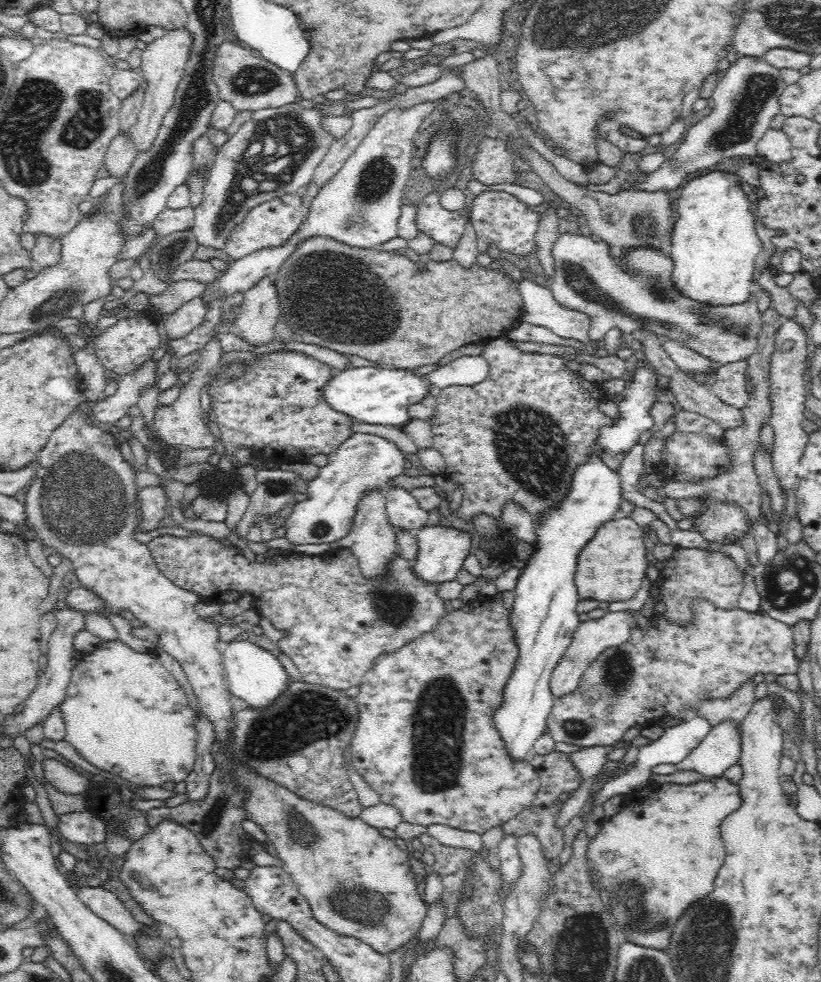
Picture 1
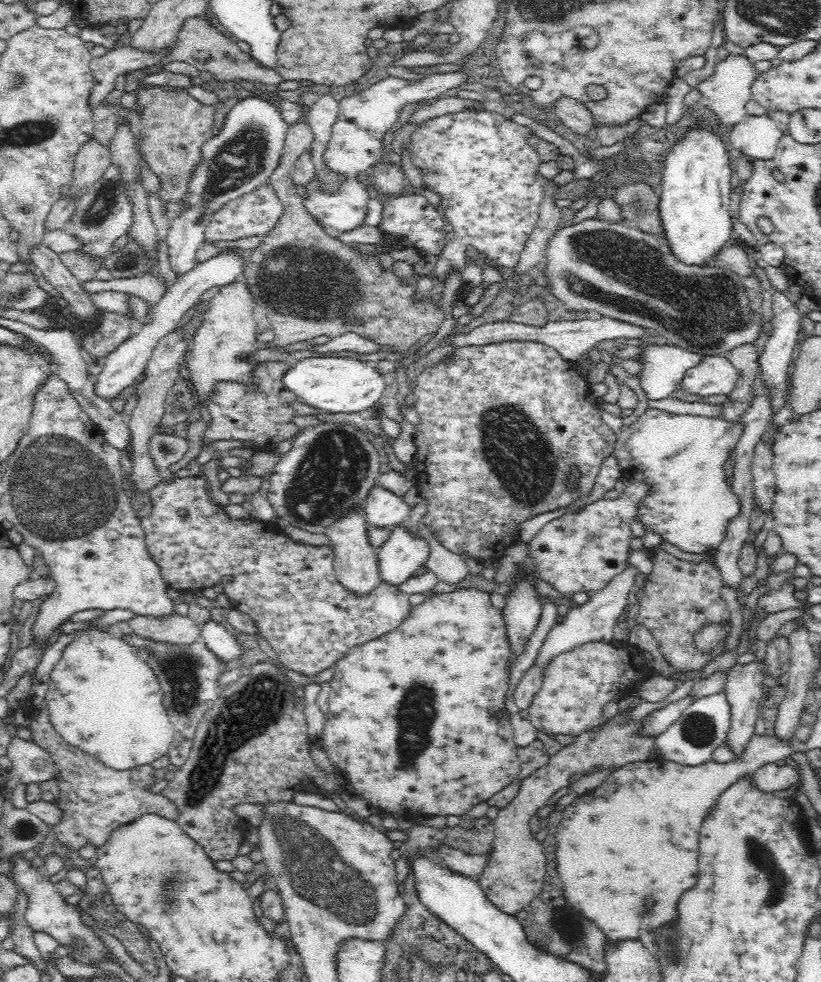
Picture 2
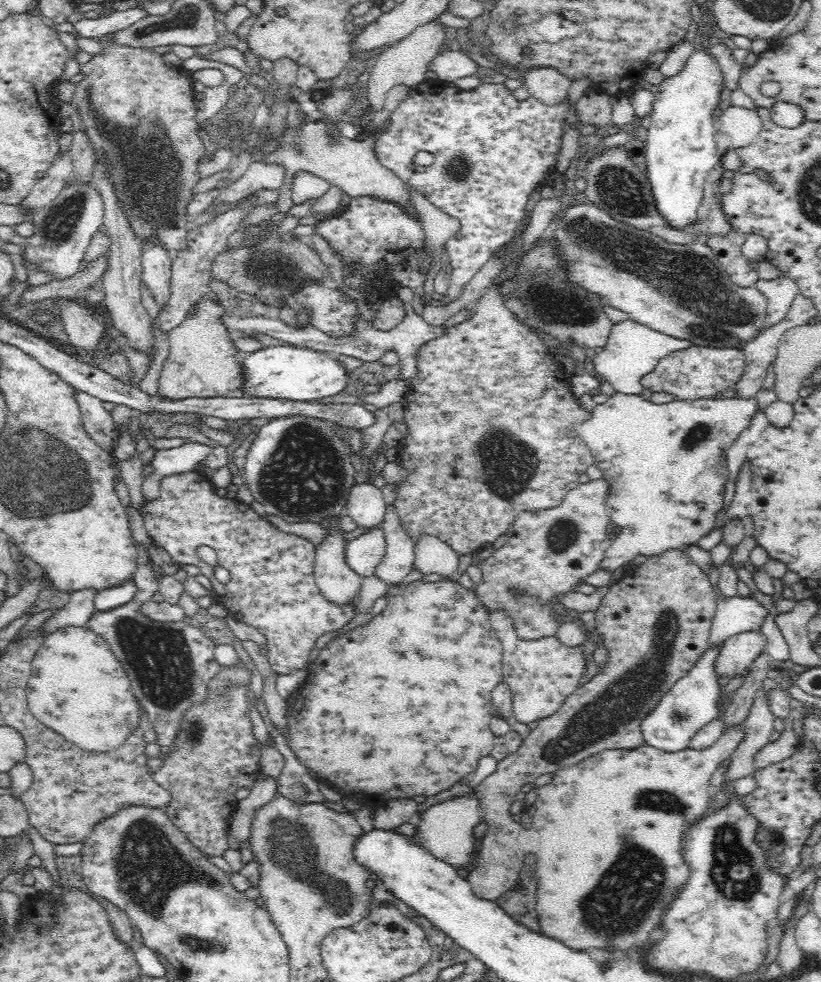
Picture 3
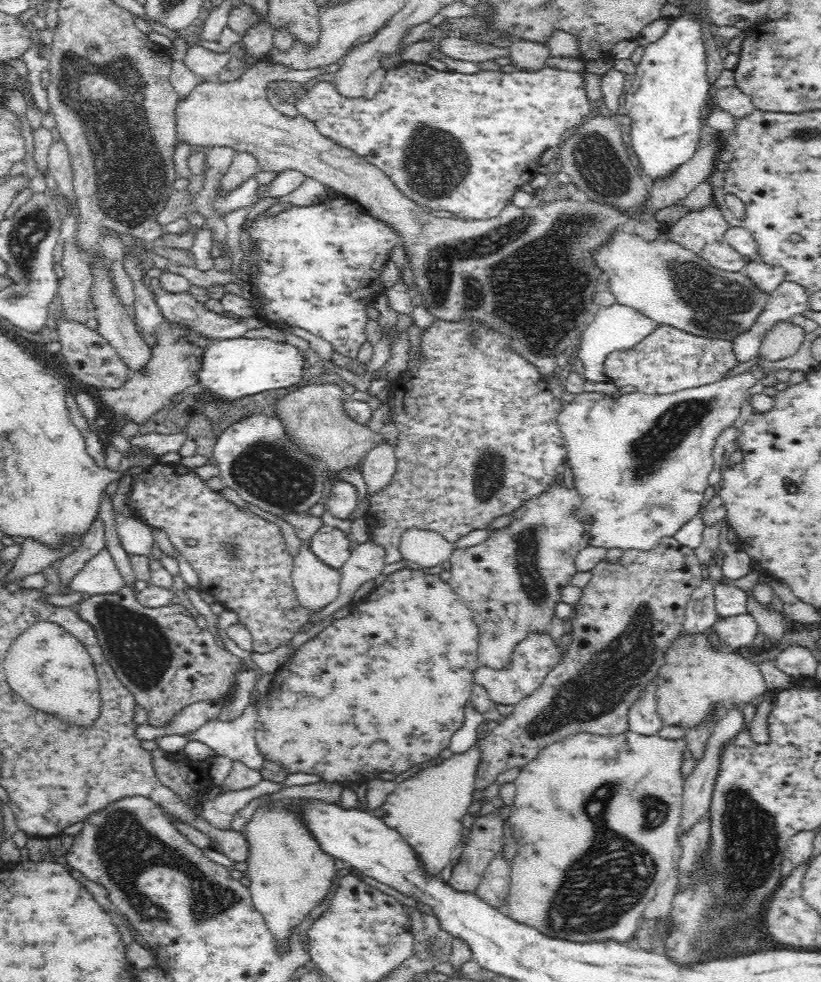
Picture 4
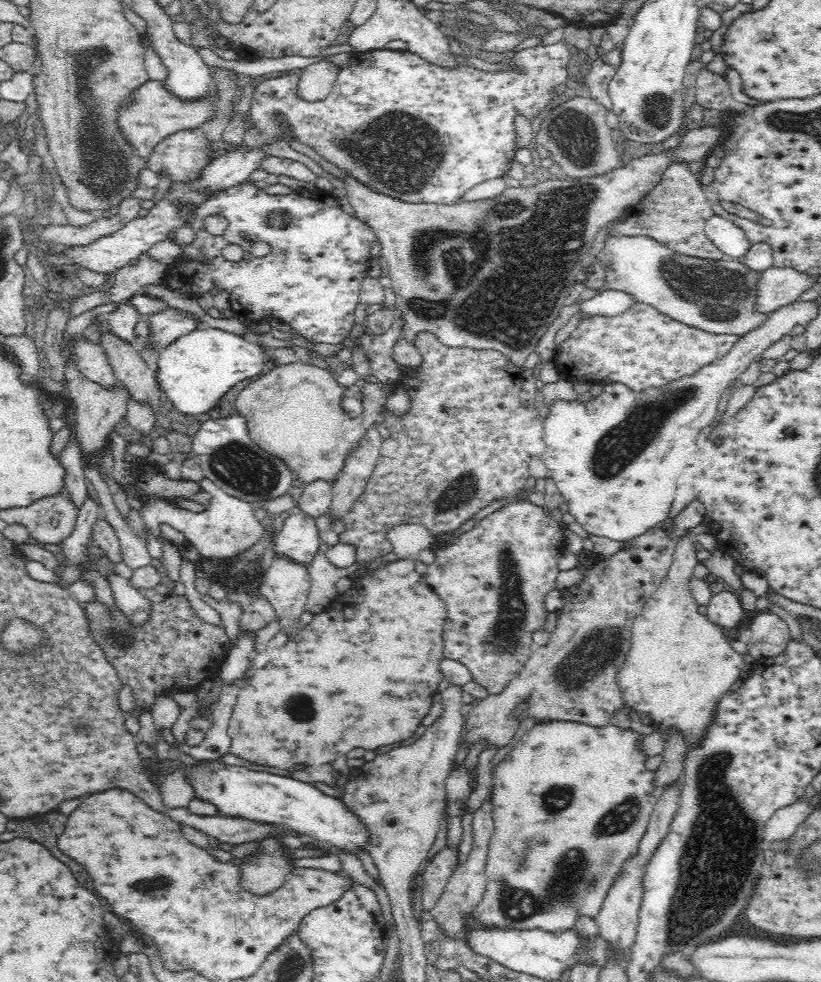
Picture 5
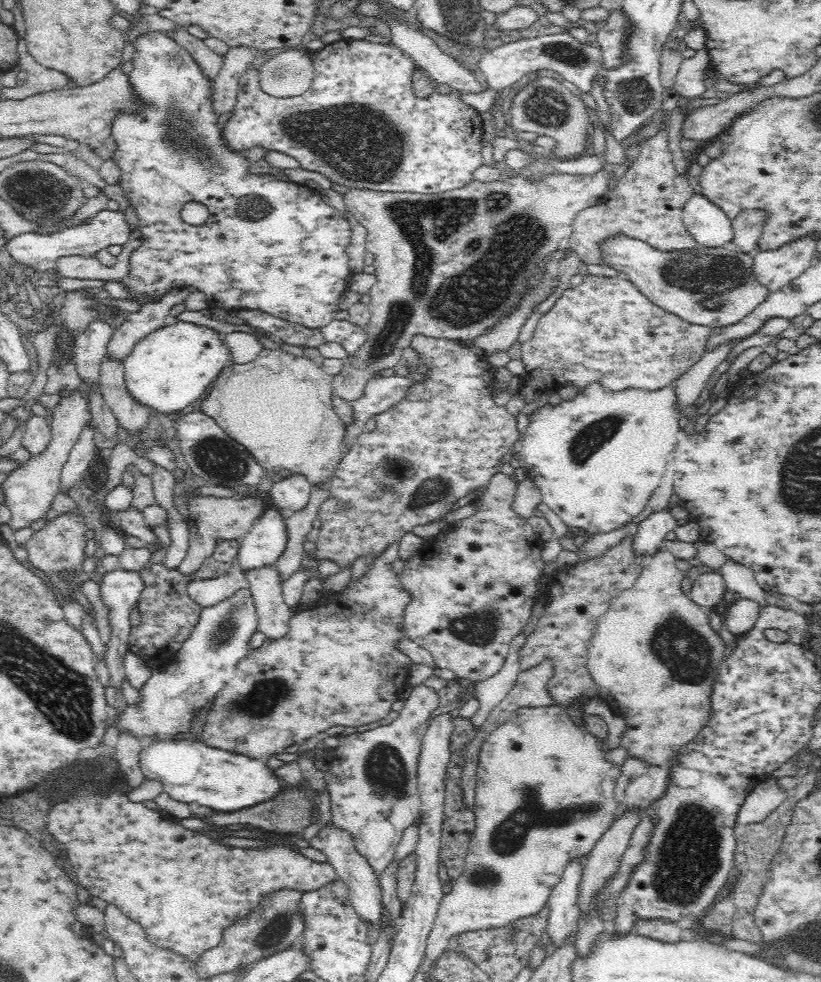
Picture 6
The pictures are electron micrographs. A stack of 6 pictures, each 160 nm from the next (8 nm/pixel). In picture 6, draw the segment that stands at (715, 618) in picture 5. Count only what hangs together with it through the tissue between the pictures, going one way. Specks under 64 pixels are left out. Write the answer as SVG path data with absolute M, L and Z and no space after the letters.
M718 570L698 574L690 586L690 598L708 609L714 609L722 602L724 592L726 585Z

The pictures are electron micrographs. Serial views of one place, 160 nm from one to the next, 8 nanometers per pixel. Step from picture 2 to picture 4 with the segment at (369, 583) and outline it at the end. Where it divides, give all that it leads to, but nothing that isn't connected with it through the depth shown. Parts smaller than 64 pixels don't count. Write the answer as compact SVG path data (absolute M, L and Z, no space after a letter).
M309 546L299 548L292 559L290 583L298 606L308 612L322 612L338 594L340 574L320 562Z

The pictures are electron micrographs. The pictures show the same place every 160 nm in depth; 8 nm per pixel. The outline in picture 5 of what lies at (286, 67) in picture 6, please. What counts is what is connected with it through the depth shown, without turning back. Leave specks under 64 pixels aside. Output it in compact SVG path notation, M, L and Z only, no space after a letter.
M324 59L323 62L312 62L310 66L294 72L298 76L296 96L302 100L313 102L324 100L330 94L332 86L336 82L338 66L332 61Z

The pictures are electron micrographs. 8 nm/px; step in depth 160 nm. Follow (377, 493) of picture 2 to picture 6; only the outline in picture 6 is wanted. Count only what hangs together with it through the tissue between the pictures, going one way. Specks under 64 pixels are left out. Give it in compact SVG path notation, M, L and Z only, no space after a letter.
M290 475L275 480L268 488L268 496L274 502L274 507L284 513L302 510L311 498L314 485L303 476Z

